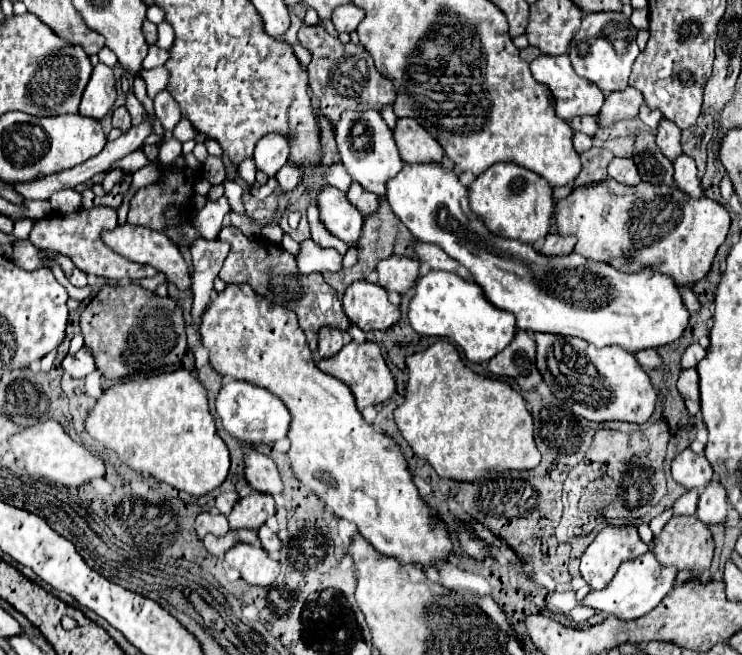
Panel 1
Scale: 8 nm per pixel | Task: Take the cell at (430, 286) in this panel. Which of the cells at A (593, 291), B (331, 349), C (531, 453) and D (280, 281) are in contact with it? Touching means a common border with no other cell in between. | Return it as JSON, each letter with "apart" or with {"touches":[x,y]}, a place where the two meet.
{"A":{"touches":[494,304]},"B":"apart","C":{"touches":[450,341]},"D":"apart"}

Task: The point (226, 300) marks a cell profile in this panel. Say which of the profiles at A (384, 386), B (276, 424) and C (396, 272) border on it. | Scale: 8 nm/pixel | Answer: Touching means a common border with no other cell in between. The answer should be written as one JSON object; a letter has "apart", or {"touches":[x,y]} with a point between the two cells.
{"A":{"touches":[341,382]},"B":{"touches":[273,394]},"C":"apart"}

